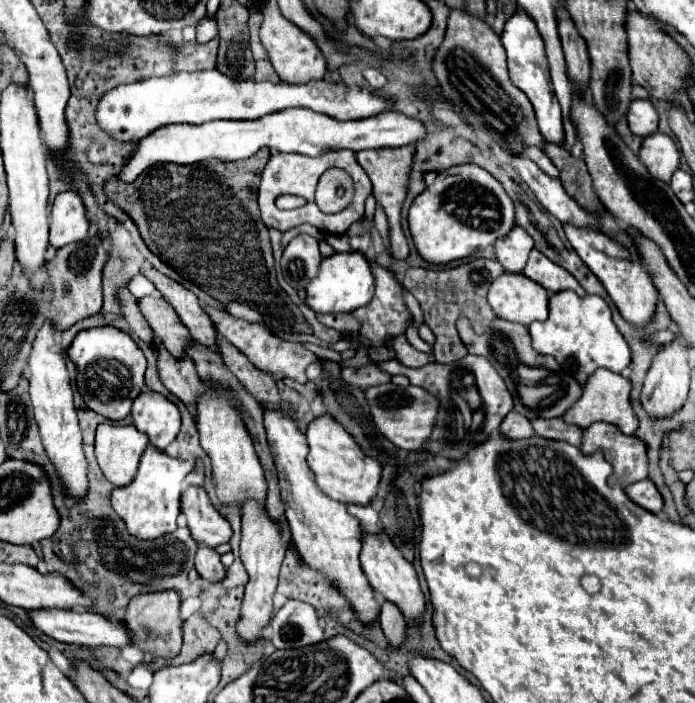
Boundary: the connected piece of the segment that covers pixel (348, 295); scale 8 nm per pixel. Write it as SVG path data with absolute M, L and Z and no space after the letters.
M335 252L321 262L317 278L307 286L307 306L315 312L351 312L355 308L367 306L375 294L375 276L371 264L363 252Z

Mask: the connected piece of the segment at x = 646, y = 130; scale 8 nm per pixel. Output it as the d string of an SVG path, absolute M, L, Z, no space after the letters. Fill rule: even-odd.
M633 100L631 108L627 112L627 124L629 130L641 138L657 132L659 114L657 108L649 100Z

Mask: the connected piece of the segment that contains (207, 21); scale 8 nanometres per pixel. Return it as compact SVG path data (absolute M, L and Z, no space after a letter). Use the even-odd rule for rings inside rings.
M205 14L199 22L197 22L197 40L199 42L209 42L217 32L217 18Z

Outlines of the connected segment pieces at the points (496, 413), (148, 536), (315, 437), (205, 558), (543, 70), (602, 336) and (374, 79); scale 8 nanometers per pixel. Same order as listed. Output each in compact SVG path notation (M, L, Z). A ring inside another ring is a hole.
M467 354L465 358L451 362L451 364L439 364L439 362L429 362L423 368L407 368L403 366L397 358L393 360L385 360L377 364L383 372L387 374L403 374L411 380L411 384L415 386L423 386L425 390L431 390L433 394L439 394L441 406L439 406L439 418L435 422L435 430L431 434L431 438L427 440L427 446L423 446L425 450L431 452L439 452L449 460L459 460L463 458L463 454L467 454L467 450L471 450L471 446L483 442L483 438L489 438L491 432L495 432L501 424L501 420L505 418L505 414L513 408L513 398L511 392L507 390L503 378L499 378L499 374L495 372L495 368L491 366L491 362L485 356L475 356L475 354ZM467 386L475 386L479 396L481 396L481 412L483 412L483 422L477 430L471 428L469 424L469 414L471 408L469 404L461 398L461 392Z
M151 444L145 448L133 482L129 486L115 488L111 496L115 512L125 520L127 530L131 530L133 536L143 540L153 540L177 528L177 516L181 512L181 494L185 490L183 480L193 468L195 460L173 458Z
M321 414L307 426L307 440L309 440L309 454L307 464L315 474L319 488L339 500L339 502L355 502L355 504L369 504L369 500L377 494L377 484L381 478L381 466L377 460L363 454L359 444L353 436L331 416Z
M199 546L195 554L195 570L209 582L219 582L225 576L225 568L221 564L219 552L209 546Z
M517 12L505 24L505 30L501 34L501 42L503 42L505 50L507 50L507 66L509 66L511 82L517 88L521 88L527 94L527 98L531 100L531 104L535 108L537 122L539 122L539 132L543 134L543 138L547 142L563 144L565 142L563 114L561 114L559 100L555 98L555 92L551 90L551 74L549 74L549 66L547 66L545 46L543 46L543 38L539 36L539 30L537 30L535 22L525 12Z
M573 290L555 292L549 298L549 318L545 322L529 324L533 348L539 354L551 354L561 368L571 374L581 386L597 368L623 372L631 362L631 352L621 332L617 330L607 302L597 294L579 298Z
M365 68L363 70L363 76L367 78L367 82L373 86L373 88L383 88L387 84L387 78L377 70L377 68Z

